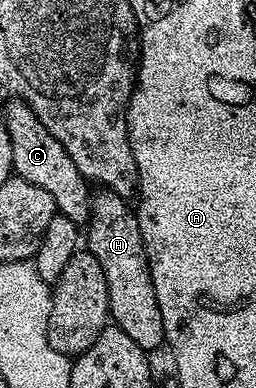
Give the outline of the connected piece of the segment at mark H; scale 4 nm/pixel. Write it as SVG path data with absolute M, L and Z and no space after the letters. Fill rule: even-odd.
M106 188L96 192L90 197L92 215L86 222L86 249L94 255L94 259L98 259L98 267L102 267L102 275L106 275L108 312L114 324L126 331L126 335L130 335L130 339L134 339L138 347L153 351L152 349L165 344L164 328L140 224L133 206L128 206L129 202L125 198Z

